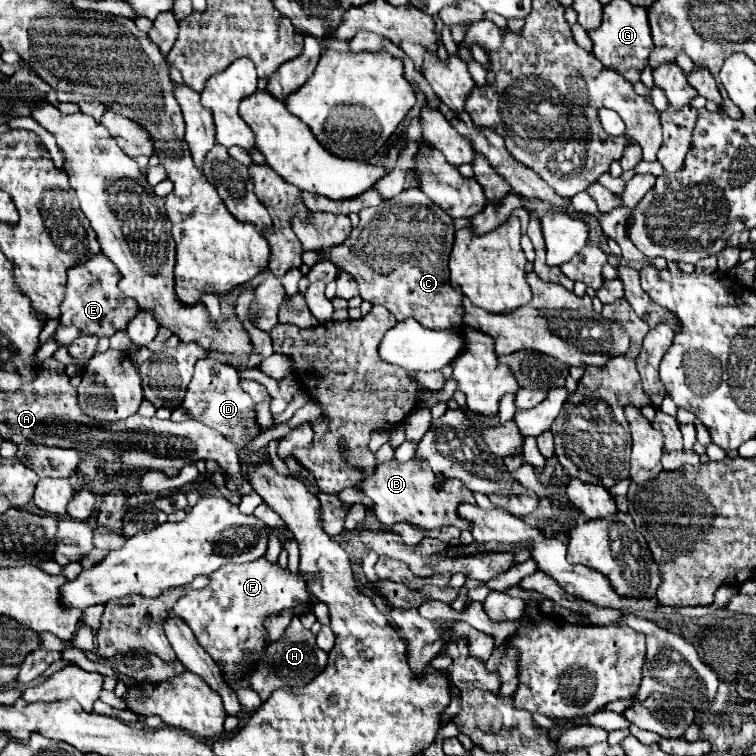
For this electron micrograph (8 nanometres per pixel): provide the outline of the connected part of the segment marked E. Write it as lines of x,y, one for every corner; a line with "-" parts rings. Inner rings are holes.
101,253
91,259
91,263
71,267
67,275
65,301
61,305
61,319
55,333
55,339
61,345
69,345
79,335
95,335
95,337
111,337
117,331
125,331
127,323
139,313
135,301
125,297
117,287
119,271
117,267
103,257

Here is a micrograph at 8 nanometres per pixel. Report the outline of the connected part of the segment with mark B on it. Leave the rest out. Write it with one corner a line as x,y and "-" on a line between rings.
413,459
407,463
389,461
385,465
379,465
373,475
369,475
361,481
363,491
375,503
375,507
373,507
375,517
385,525
405,521
419,529
449,527
449,525
453,525
461,531
471,529
471,523
467,523
467,519
463,519
459,515
457,507
459,507
459,503
475,505
473,493
459,479
447,479
443,491
433,491
433,483
435,483
435,475
427,469
427,465
425,463
419,465

